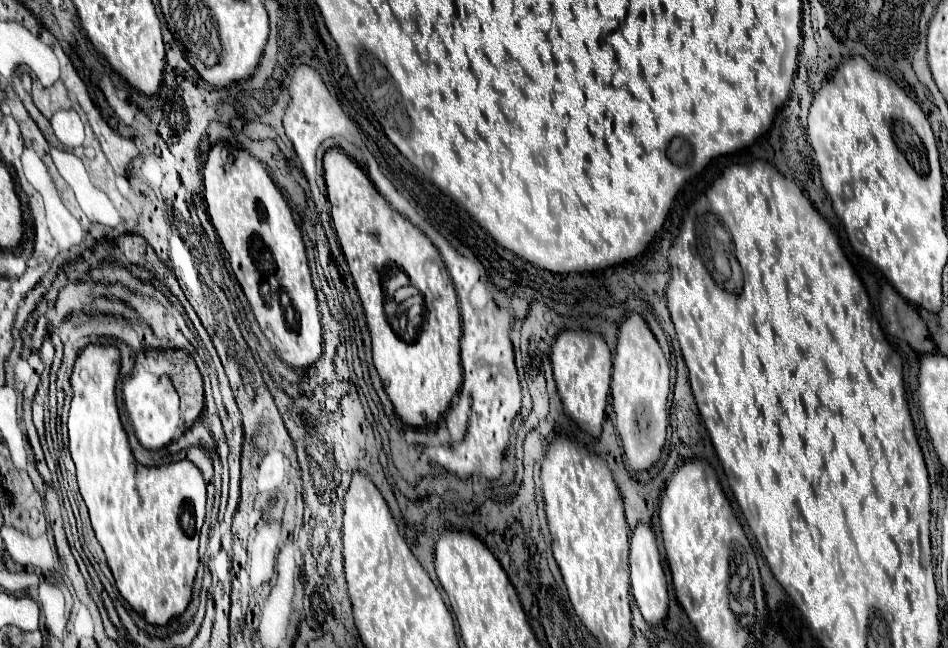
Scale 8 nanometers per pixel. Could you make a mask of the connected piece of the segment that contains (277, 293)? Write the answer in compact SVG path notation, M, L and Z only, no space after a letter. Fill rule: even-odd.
M215 144L203 168L203 184L205 184L207 214L217 230L223 248L229 254L231 270L251 304L251 310L261 326L261 332L267 336L275 354L287 366L291 368L311 366L323 352L321 314L317 310L317 298L311 284L311 272L305 256L301 230L297 228L291 216L291 208L287 206L285 198L269 178L265 166L243 148L227 148L223 144ZM263 284L267 284L269 290L265 288L261 290Z

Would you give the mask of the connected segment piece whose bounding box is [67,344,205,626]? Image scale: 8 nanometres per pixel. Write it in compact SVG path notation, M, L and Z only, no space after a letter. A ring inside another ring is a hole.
M87 346L73 368L71 386L73 398L67 418L69 430L69 450L77 468L79 492L87 504L93 532L105 552L107 564L113 572L117 590L129 602L129 606L141 614L149 624L165 626L171 618L185 612L191 602L193 578L199 566L199 530L205 518L205 480L197 466L189 460L179 460L159 468L145 468L135 462L127 434L121 426L117 402L115 402L115 382L119 378L119 350L113 346ZM191 508L195 514L195 532L189 536L181 528L181 512Z

